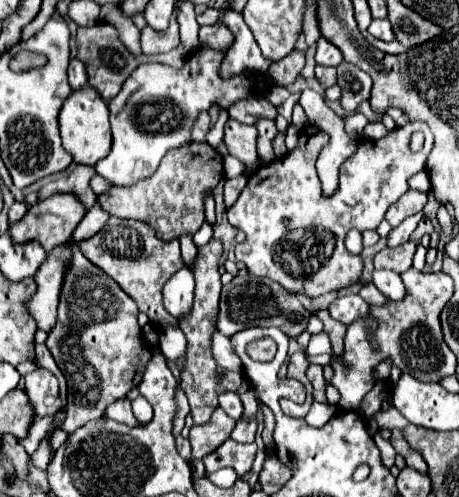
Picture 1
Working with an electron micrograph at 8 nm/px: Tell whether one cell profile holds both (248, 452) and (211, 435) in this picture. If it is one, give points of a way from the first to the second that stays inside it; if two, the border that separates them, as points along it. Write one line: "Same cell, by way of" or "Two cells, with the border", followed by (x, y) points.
Two cells, with the border (202, 459), (205, 456), (207, 456), (207, 454), (211, 454), (213, 450), (219, 448), (221, 444), (224, 444), (225, 440), (230, 439)

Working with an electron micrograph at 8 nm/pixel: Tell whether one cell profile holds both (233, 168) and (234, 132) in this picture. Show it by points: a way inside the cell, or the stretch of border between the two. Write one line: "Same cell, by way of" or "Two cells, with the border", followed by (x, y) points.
Two cells, with the border (229, 155), (234, 156), (235, 158), (238, 158), (241, 162), (243, 162), (243, 164), (247, 167), (247, 170), (249, 170), (250, 173)

